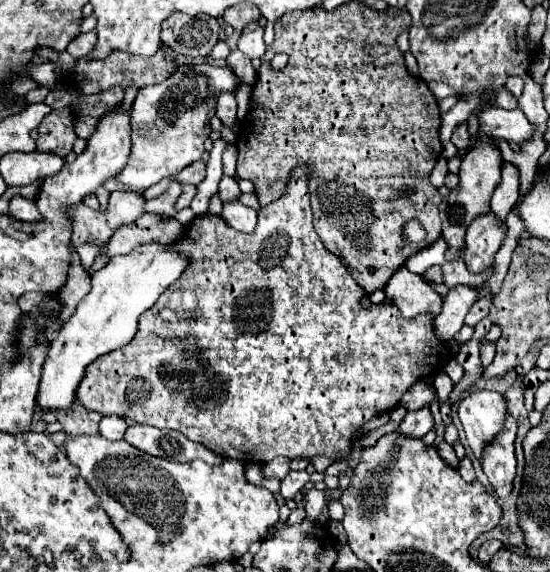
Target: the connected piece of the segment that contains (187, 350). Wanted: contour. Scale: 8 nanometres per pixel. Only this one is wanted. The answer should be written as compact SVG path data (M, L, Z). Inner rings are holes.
M295 168L291 182L287 186L287 192L275 200L273 204L263 206L263 216L259 216L257 228L251 234L239 232L231 226L221 216L197 216L187 228L185 228L185 238L179 242L179 248L187 254L191 254L193 262L183 272L183 276L163 292L163 296L155 302L153 308L149 308L141 318L139 318L139 328L135 338L123 346L117 348L115 352L109 352L107 356L99 356L99 360L93 360L87 366L87 372L75 392L75 398L87 408L95 410L103 416L121 416L121 418L131 418L139 424L151 424L157 428L171 428L181 432L193 442L203 444L209 448L213 454L227 458L227 460L237 460L243 466L247 464L265 464L273 460L275 456L287 456L287 458L315 458L315 456L331 456L331 458L345 458L349 454L351 446L351 434L361 428L367 420L371 420L375 414L389 412L399 404L399 398L409 390L413 382L417 382L423 376L437 374L437 358L439 358L439 372L451 360L449 350L441 340L437 340L433 332L433 316L417 316L415 320L403 320L401 312L395 308L395 304L379 304L373 306L371 310L363 310L359 304L359 298L365 294L359 284L351 278L347 268L331 256L319 236L313 230L313 214L309 206L309 192L307 192L307 168ZM253 292L269 292L271 302L261 304L253 302ZM183 380L191 388L191 394L183 398Z

